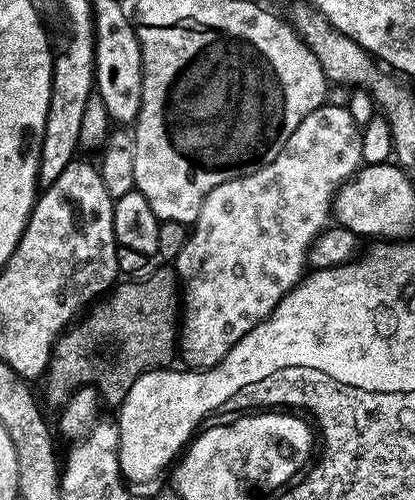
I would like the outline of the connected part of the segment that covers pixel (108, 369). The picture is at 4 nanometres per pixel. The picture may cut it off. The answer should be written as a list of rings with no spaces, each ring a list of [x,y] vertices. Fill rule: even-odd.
[[[161,267],[152,274],[145,273],[135,280],[124,280],[124,283],[121,281],[113,285],[83,317],[57,338],[43,383],[46,398],[55,408],[61,407],[74,394],[72,386],[77,390],[92,387],[107,405],[122,403],[135,380],[146,372],[167,367],[171,363],[168,361],[177,357],[178,327],[182,317],[182,287],[173,267]]]

